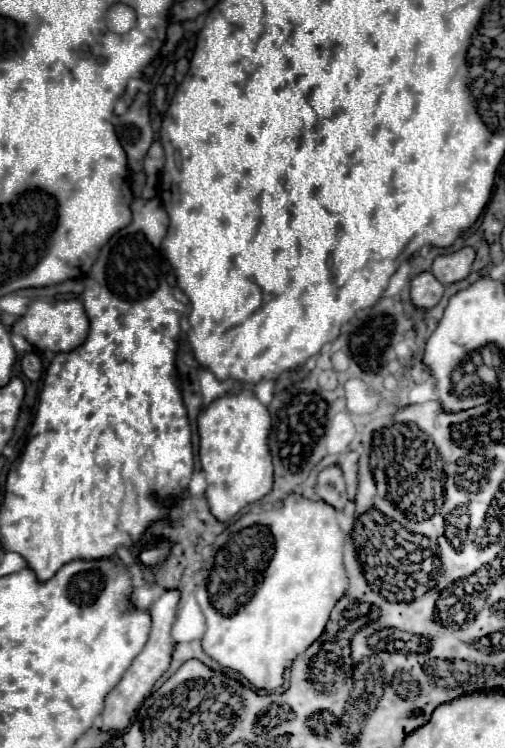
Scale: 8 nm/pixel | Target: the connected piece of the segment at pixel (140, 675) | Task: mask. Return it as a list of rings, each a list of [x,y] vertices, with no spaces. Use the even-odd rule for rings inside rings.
[[[166,590],[152,606],[150,606],[150,614],[152,614],[152,630],[148,636],[146,646],[142,648],[142,652],[132,660],[130,668],[124,672],[124,678],[118,682],[118,686],[106,696],[106,708],[100,716],[100,728],[102,730],[122,730],[126,726],[130,726],[132,716],[136,714],[136,710],[140,708],[140,704],[144,702],[144,698],[148,694],[152,694],[152,688],[156,684],[156,680],[168,670],[170,660],[172,660],[172,652],[174,652],[174,638],[172,638],[172,624],[174,624],[174,614],[176,614],[176,606],[180,600],[180,592],[178,590]]]

